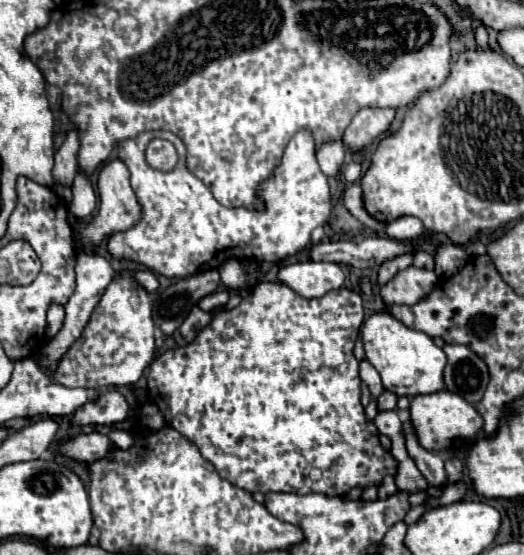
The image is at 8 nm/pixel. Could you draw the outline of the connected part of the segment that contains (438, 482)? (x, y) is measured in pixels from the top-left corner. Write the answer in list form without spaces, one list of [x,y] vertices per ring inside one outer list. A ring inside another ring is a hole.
[[[410,420],[404,422],[404,434],[406,434],[406,448],[408,448],[408,454],[412,456],[412,460],[416,462],[418,470],[424,474],[424,478],[428,480],[430,486],[448,486],[448,478],[446,478],[446,472],[444,472],[444,462],[440,456],[434,456],[430,454],[428,450],[424,450],[418,440],[416,440],[416,434],[414,434],[414,426]]]

